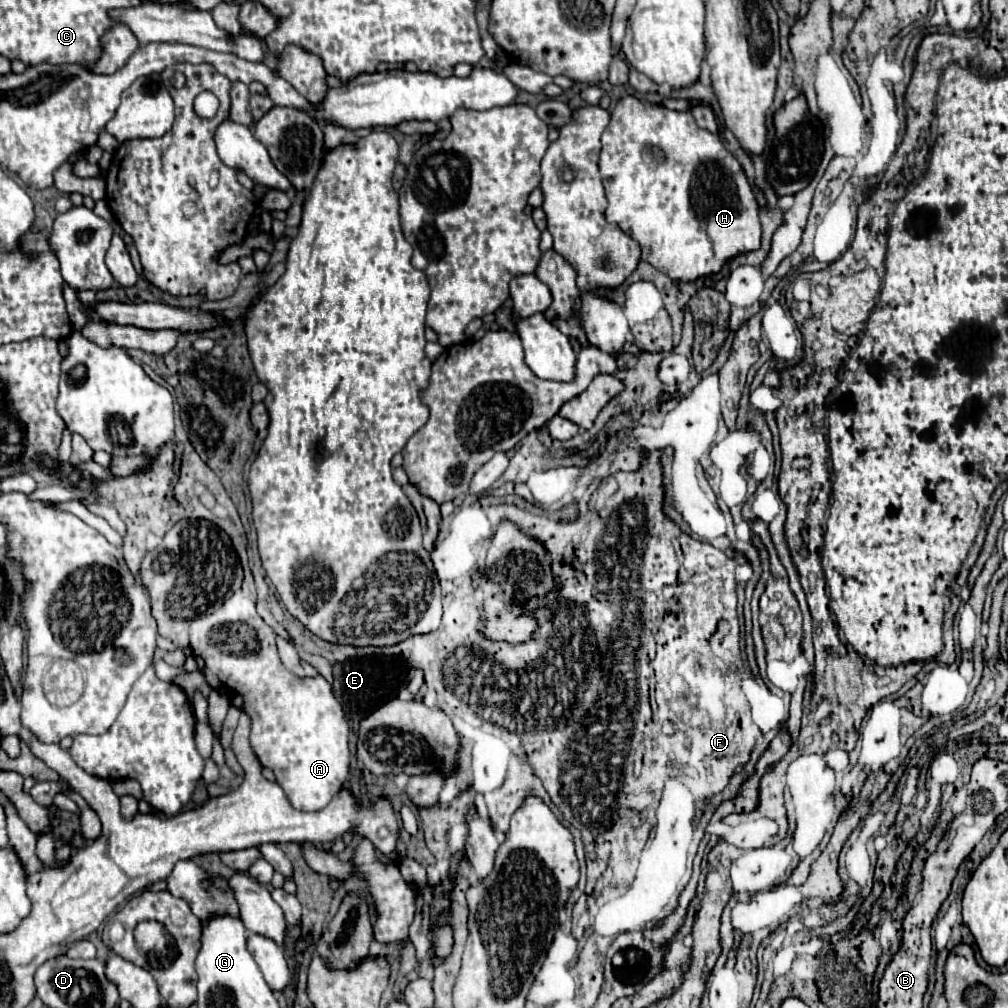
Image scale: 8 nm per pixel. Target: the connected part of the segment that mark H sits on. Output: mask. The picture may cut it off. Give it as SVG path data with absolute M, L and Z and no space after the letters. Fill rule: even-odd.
M634 96L622 98L612 110L610 124L602 134L598 162L608 198L606 220L618 224L624 234L640 244L642 260L670 278L684 282L696 280L698 276L720 272L728 258L760 248L758 204L742 166L724 150L720 136L700 128L690 112L640 102Z

